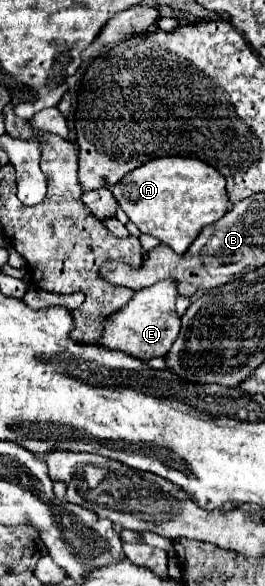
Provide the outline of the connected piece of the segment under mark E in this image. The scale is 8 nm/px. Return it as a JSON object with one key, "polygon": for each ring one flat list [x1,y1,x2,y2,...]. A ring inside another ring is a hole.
{"polygon":[[168,280,138,290,124,308,120,308,118,312,110,314,104,320,104,330,98,344,104,348,128,350,128,354,136,354,136,358,140,360,166,356,180,332,180,318,176,314,176,296,178,296,176,286,174,282]]}

